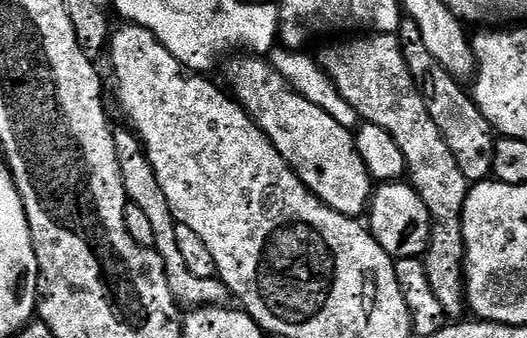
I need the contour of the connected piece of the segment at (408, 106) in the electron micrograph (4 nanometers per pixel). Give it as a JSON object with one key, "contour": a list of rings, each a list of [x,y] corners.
{"contour":[[[365,34],[363,37],[348,37],[345,43],[336,43],[333,47],[324,47],[318,56],[318,64],[334,81],[338,93],[350,101],[357,116],[365,123],[382,125],[395,144],[402,151],[408,166],[406,175],[412,188],[426,201],[426,209],[430,209],[432,232],[428,242],[428,250],[422,258],[426,265],[426,277],[434,288],[442,309],[446,309],[449,320],[456,321],[466,311],[466,288],[464,286],[464,202],[468,196],[469,181],[462,177],[462,169],[458,169],[458,161],[454,161],[454,153],[450,153],[450,145],[442,137],[438,125],[434,125],[434,117],[426,109],[426,101],[422,93],[414,85],[414,77],[410,77],[410,69],[406,65],[404,51],[400,48],[400,40],[396,35]]]}

